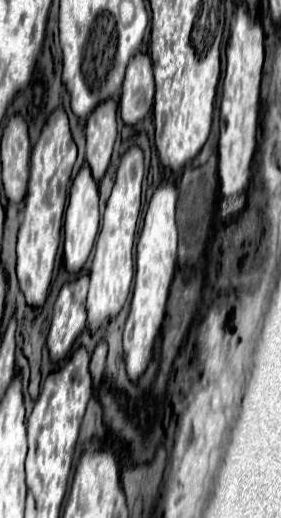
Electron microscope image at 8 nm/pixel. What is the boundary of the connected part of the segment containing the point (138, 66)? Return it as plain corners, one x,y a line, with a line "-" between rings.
139,52
127,66
123,94
121,94
121,118
127,126
141,122
153,108
155,82
153,82
153,64
149,54

